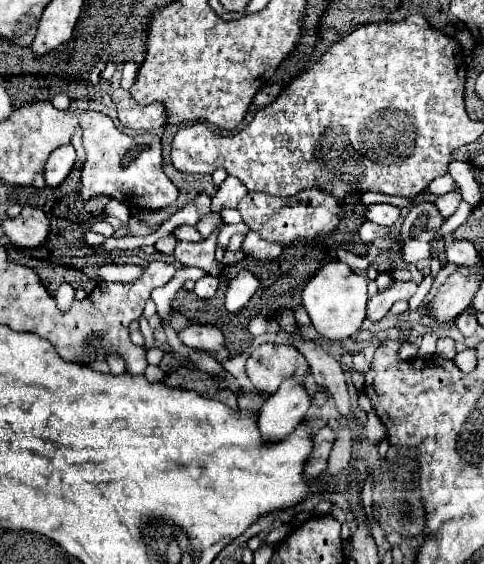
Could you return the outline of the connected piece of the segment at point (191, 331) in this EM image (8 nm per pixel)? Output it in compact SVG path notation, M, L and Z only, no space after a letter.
M189 325L187 329L177 333L179 341L191 349L209 349L215 353L215 359L219 363L227 361L229 353L223 341L223 333L217 327L209 325Z

